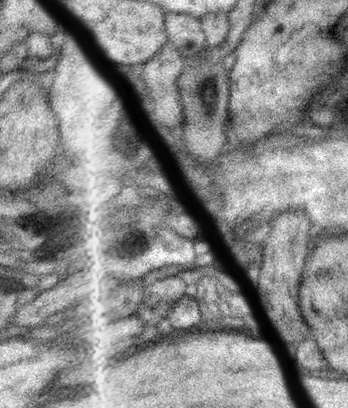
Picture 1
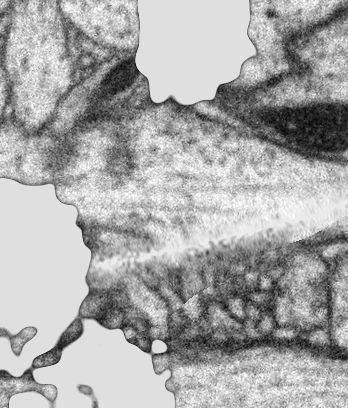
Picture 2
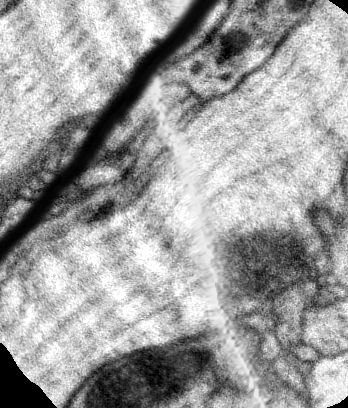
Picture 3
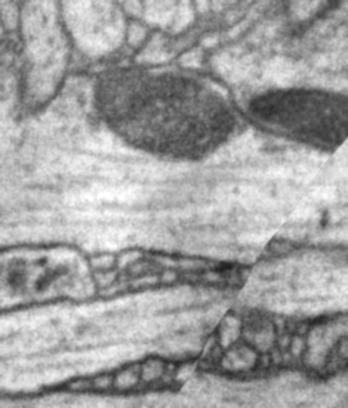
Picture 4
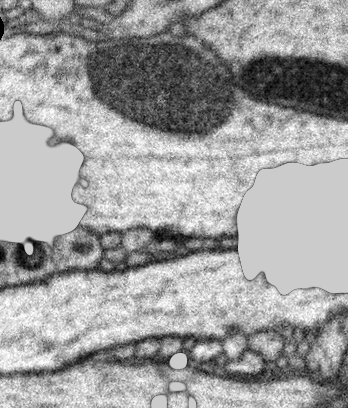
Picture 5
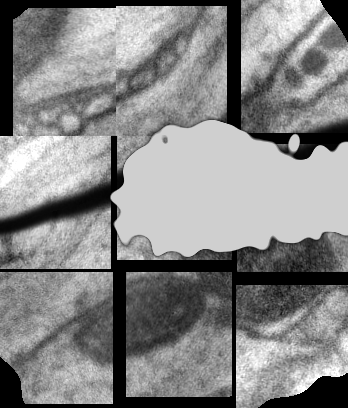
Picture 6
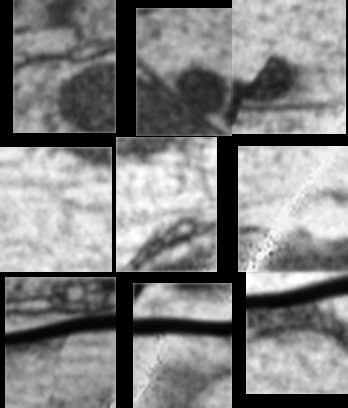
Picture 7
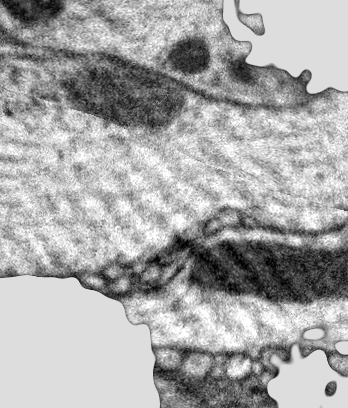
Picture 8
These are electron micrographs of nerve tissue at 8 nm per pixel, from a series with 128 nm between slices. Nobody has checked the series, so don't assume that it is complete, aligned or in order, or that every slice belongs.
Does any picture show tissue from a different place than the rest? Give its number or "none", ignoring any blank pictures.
none

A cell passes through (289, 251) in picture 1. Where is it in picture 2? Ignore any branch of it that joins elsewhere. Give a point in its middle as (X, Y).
(301, 299)

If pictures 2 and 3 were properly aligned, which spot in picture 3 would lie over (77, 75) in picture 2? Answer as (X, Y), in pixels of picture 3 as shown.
(313, 263)

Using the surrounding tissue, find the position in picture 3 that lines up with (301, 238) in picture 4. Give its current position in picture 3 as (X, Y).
(56, 236)

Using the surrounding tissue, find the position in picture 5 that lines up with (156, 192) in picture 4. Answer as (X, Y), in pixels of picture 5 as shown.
(161, 164)

